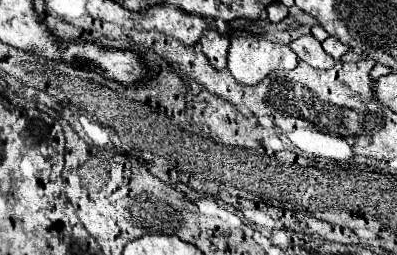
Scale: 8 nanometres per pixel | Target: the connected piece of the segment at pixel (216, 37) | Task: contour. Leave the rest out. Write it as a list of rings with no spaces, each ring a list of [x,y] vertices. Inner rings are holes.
[[[205,30],[199,44],[201,44],[203,54],[209,58],[211,66],[215,66],[217,70],[227,68],[227,48],[229,48],[227,36],[219,34],[217,30]]]

